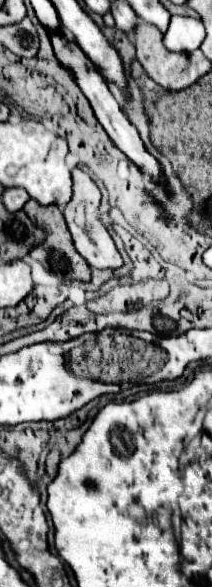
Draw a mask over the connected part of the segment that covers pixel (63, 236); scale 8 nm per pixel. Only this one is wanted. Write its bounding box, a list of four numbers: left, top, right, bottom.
[23,200,91,282]

